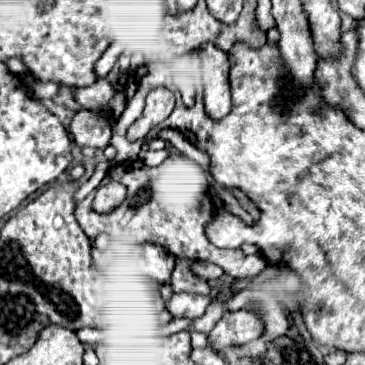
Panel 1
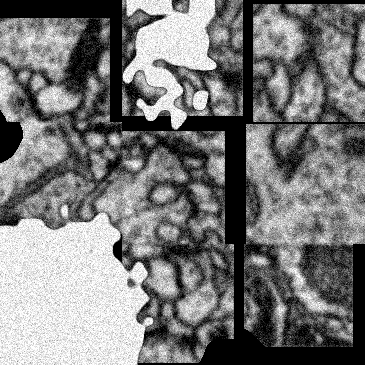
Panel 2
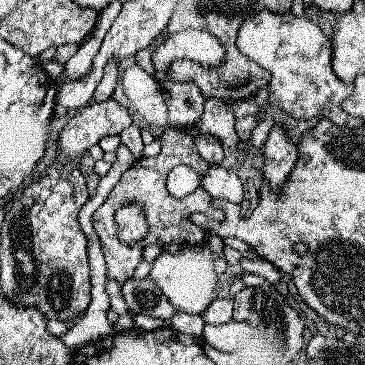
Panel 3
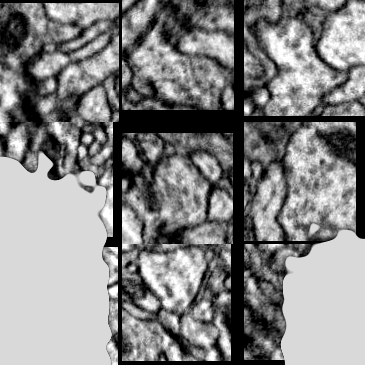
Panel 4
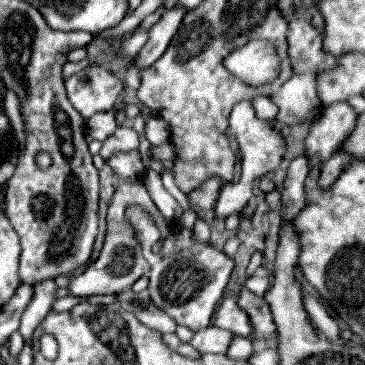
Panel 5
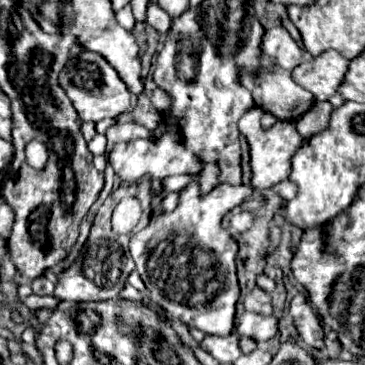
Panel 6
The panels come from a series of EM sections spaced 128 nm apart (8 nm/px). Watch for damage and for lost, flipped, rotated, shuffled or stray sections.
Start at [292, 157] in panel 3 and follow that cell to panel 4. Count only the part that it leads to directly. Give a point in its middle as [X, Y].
[266, 208]

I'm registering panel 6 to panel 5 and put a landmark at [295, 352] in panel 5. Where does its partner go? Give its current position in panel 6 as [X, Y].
[289, 358]

